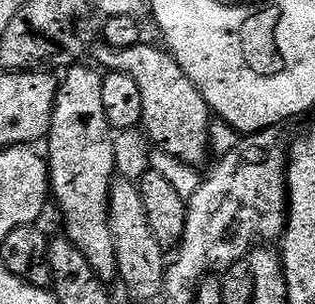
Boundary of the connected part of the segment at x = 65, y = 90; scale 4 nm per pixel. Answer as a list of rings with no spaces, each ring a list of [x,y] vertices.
[[[94,66],[91,67],[75,67],[67,76],[62,76],[59,91],[55,95],[51,130],[45,140],[45,158],[49,168],[50,194],[54,202],[55,199],[59,202],[67,218],[63,223],[67,230],[64,231],[66,238],[83,254],[100,282],[111,285],[117,279],[115,242],[107,220],[111,180],[117,175],[113,128],[103,108],[103,75]]]

